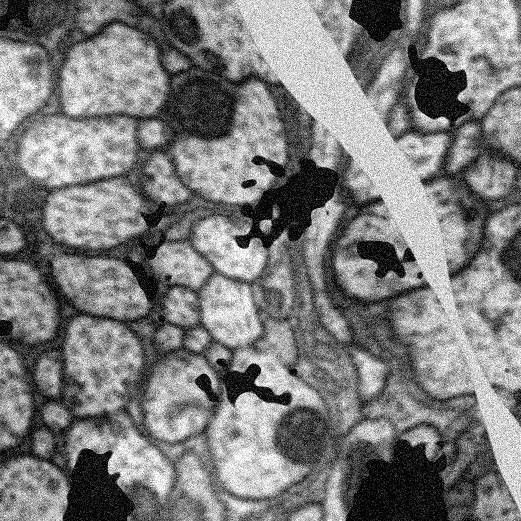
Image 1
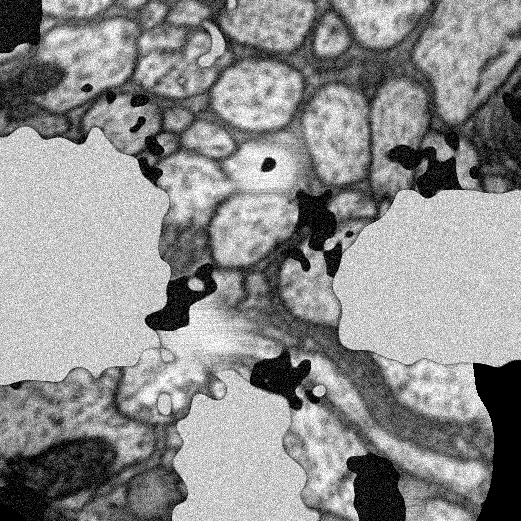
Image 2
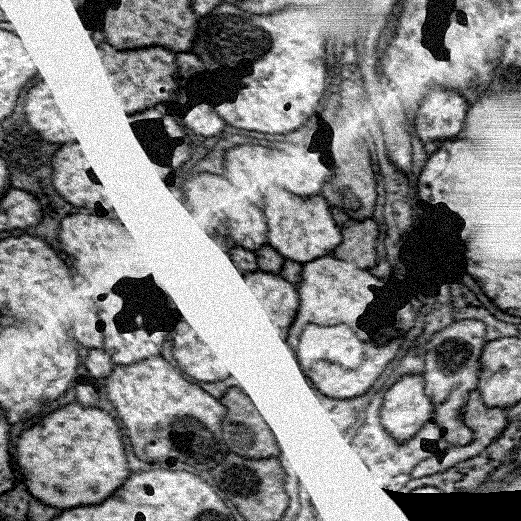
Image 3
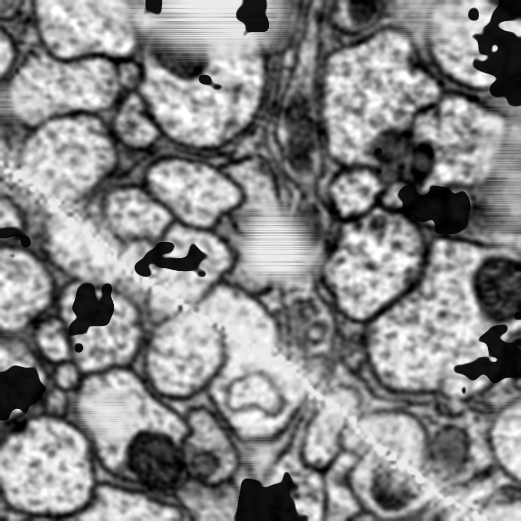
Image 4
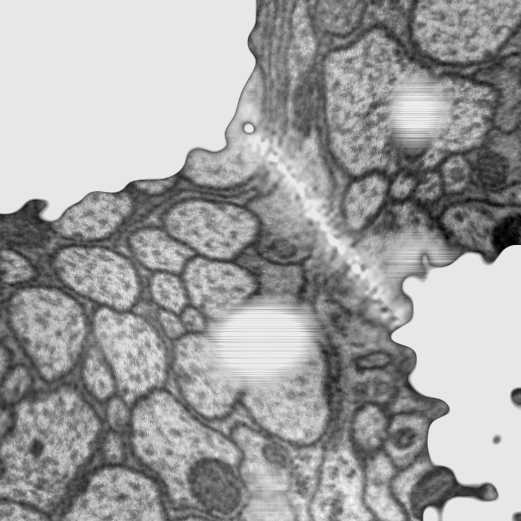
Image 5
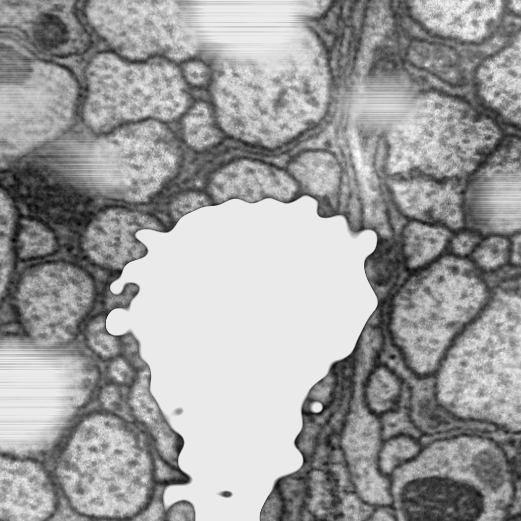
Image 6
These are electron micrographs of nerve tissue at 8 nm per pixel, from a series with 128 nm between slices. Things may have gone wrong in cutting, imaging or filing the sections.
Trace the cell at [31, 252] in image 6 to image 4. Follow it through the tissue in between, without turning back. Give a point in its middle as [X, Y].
[3, 222]

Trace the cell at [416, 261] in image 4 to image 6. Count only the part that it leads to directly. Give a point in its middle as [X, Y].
[426, 317]

